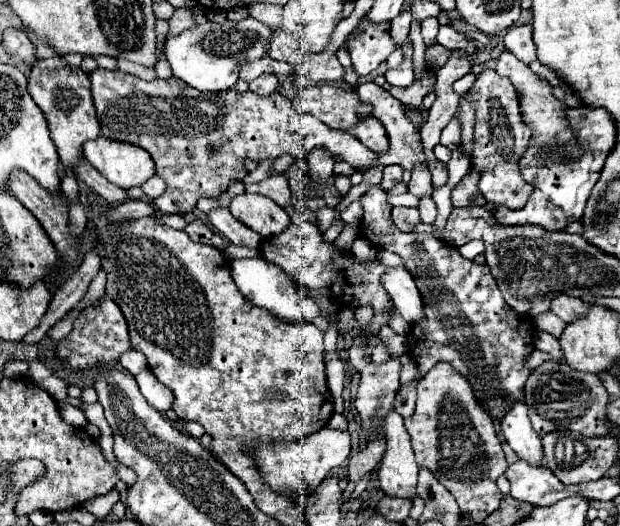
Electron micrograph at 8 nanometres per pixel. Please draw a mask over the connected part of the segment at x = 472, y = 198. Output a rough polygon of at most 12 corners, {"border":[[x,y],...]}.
{"border":[[478,170],[452,190],[452,206],[484,206],[478,190]]}

